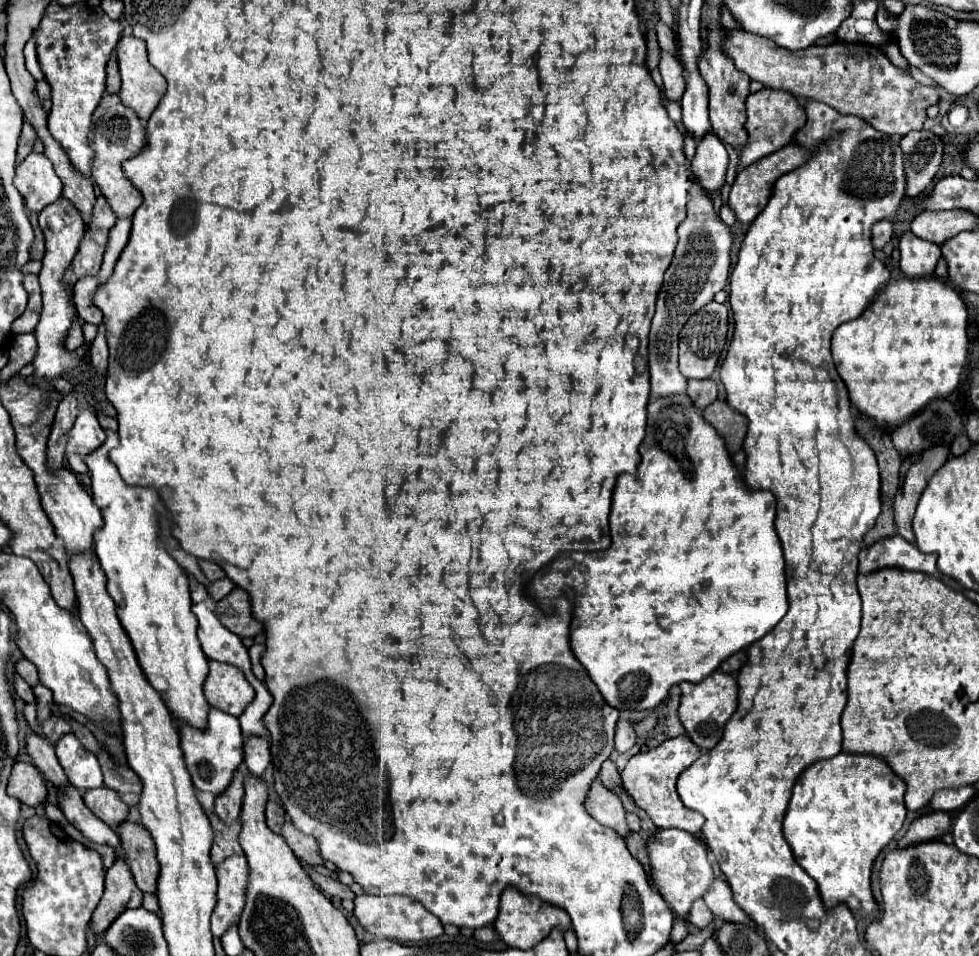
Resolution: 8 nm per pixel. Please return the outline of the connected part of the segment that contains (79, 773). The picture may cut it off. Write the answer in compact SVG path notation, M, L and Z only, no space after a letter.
M66 734L58 740L56 756L68 780L78 790L102 786L102 770L98 758L90 750L86 750L74 734Z

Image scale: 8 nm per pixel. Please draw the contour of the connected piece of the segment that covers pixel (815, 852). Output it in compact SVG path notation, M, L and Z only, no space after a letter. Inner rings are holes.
M840 752L834 758L814 762L800 774L798 782L792 788L792 798L784 818L784 838L790 842L796 862L816 880L826 908L838 906L840 902L850 910L858 910L862 914L878 912L878 904L874 902L870 890L870 872L880 850L904 824L904 792L906 782L892 772L886 760L872 754Z

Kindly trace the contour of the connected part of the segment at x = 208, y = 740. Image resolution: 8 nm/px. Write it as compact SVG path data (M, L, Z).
M216 708L210 710L206 730L194 730L190 726L182 726L180 728L180 746L184 750L186 768L192 776L192 784L196 786L196 790L204 790L204 792L212 792L212 794L220 796L230 786L238 766L244 760L242 744L244 744L244 736L242 736L238 718L224 714Z

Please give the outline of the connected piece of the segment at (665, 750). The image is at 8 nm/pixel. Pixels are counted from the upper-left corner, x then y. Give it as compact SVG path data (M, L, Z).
M678 736L672 740L662 742L658 748L652 748L648 752L636 754L630 758L622 772L622 782L626 792L634 798L634 802L652 818L652 822L658 828L680 828L690 834L698 834L704 816L686 808L676 792L676 780L678 776L702 754L702 750L688 738L688 736Z

